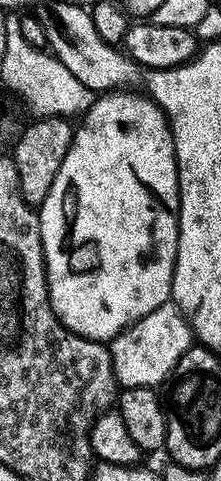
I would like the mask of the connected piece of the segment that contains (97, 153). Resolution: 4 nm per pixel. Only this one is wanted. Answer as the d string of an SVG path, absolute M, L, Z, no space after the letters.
M117 90L97 95L79 123L75 125L72 145L62 162L62 170L58 170L58 178L54 178L50 194L46 194L46 202L38 208L44 265L48 271L48 301L51 302L56 317L71 332L76 332L87 340L111 342L119 332L146 318L146 314L158 310L158 306L169 303L172 295L172 279L180 237L180 183L176 167L176 151L167 116L152 99L144 94L139 96L136 90Z

